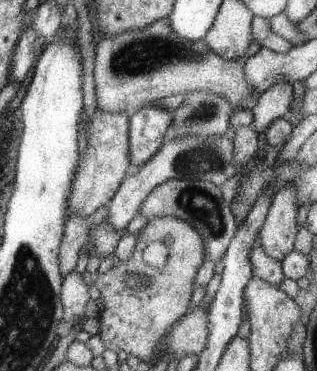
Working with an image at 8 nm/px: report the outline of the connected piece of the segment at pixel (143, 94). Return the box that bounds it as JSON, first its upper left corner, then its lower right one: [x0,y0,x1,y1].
[95,17,258,114]

